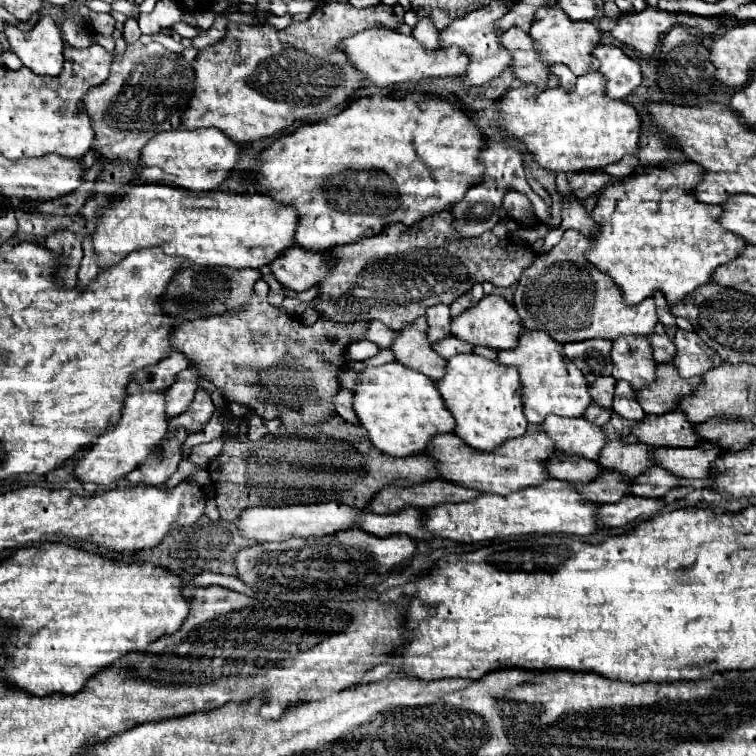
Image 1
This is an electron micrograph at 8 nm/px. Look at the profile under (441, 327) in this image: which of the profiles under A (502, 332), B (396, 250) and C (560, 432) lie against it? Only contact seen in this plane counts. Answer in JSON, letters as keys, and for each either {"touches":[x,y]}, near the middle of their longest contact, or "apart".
{"A":{"touches":[450,327]},"B":{"touches":[435,305]},"C":"apart"}

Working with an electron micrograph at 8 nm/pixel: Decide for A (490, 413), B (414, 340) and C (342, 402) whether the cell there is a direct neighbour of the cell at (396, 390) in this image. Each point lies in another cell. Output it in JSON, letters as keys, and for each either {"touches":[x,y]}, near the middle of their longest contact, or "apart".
{"A":{"touches":[446,405]},"B":{"touches":[415,369]},"C":{"touches":[354,410]}}

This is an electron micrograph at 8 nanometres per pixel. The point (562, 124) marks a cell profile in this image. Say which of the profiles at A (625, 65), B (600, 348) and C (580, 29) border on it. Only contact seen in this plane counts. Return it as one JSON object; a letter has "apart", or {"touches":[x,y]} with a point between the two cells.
{"A":{"touches":[606,87]},"B":"apart","C":{"touches":[588,72]}}

